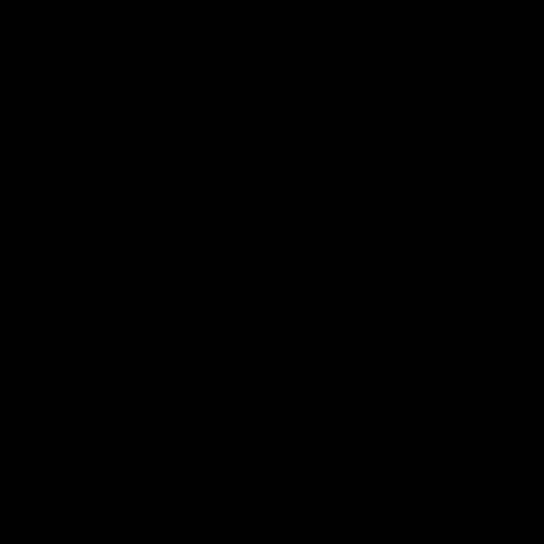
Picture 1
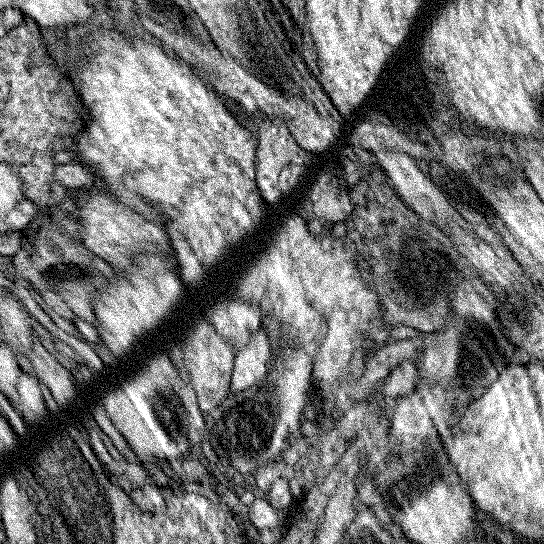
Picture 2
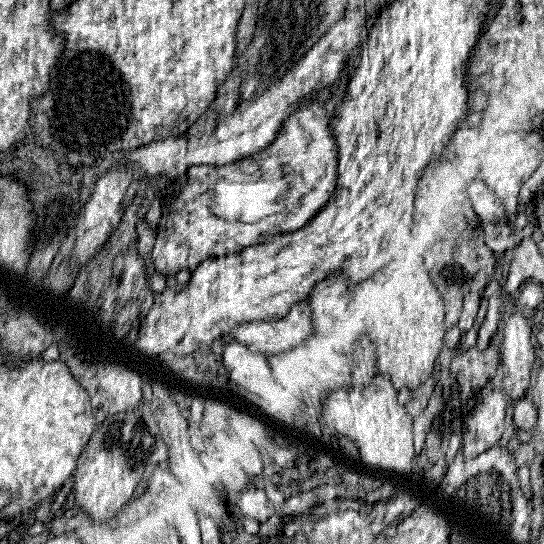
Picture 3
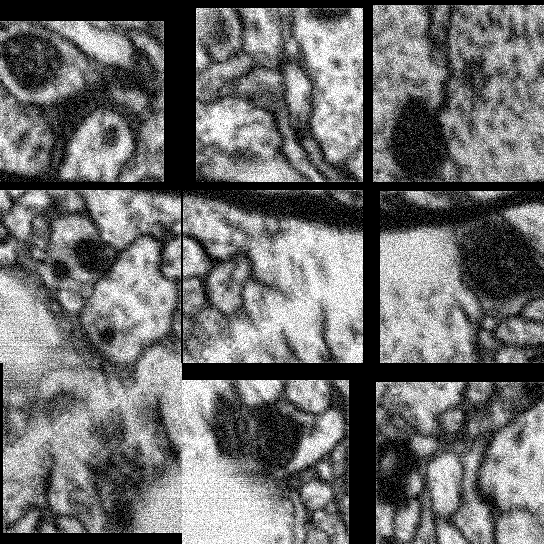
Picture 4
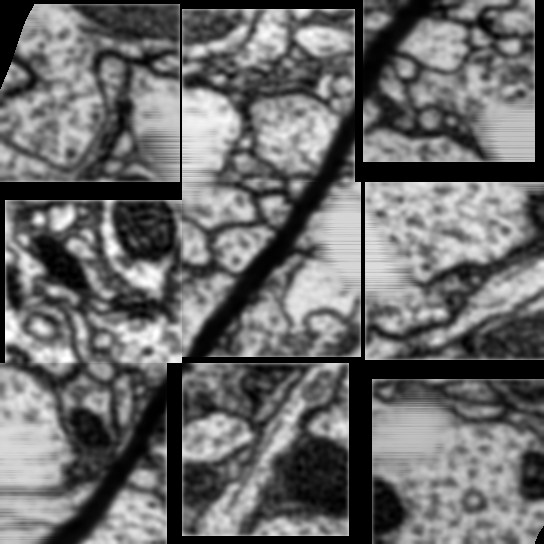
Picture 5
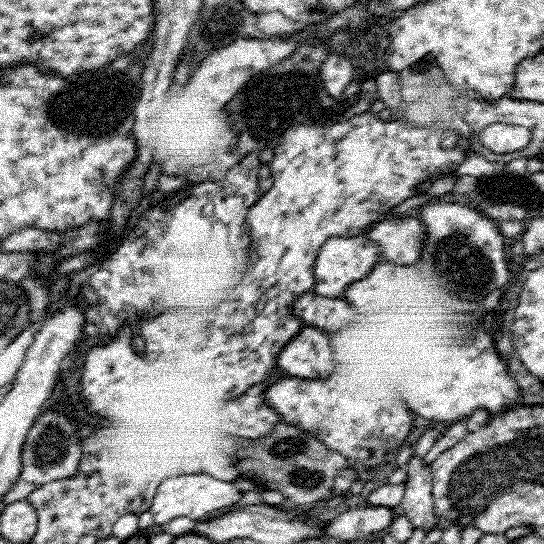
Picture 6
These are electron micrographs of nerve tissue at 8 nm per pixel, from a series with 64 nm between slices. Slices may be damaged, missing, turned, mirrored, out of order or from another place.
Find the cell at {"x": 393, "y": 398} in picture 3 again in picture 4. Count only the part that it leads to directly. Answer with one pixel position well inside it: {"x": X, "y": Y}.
{"x": 192, "y": 417}

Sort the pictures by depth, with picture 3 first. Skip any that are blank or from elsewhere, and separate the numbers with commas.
3, 2, 5, 6, 4

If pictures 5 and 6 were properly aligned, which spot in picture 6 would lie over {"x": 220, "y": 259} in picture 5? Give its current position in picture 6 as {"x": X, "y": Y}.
{"x": 353, "y": 240}

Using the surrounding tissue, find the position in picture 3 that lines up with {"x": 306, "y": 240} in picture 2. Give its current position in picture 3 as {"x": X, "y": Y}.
{"x": 190, "y": 287}

